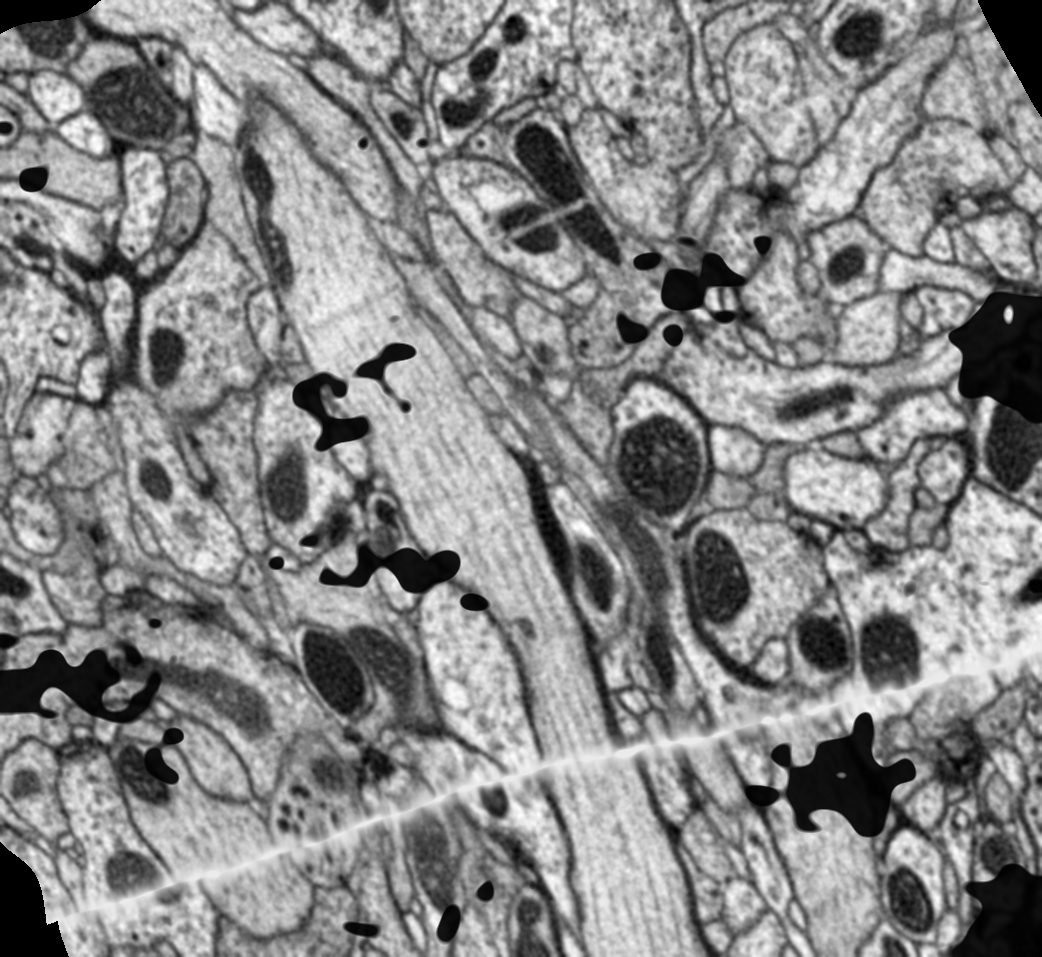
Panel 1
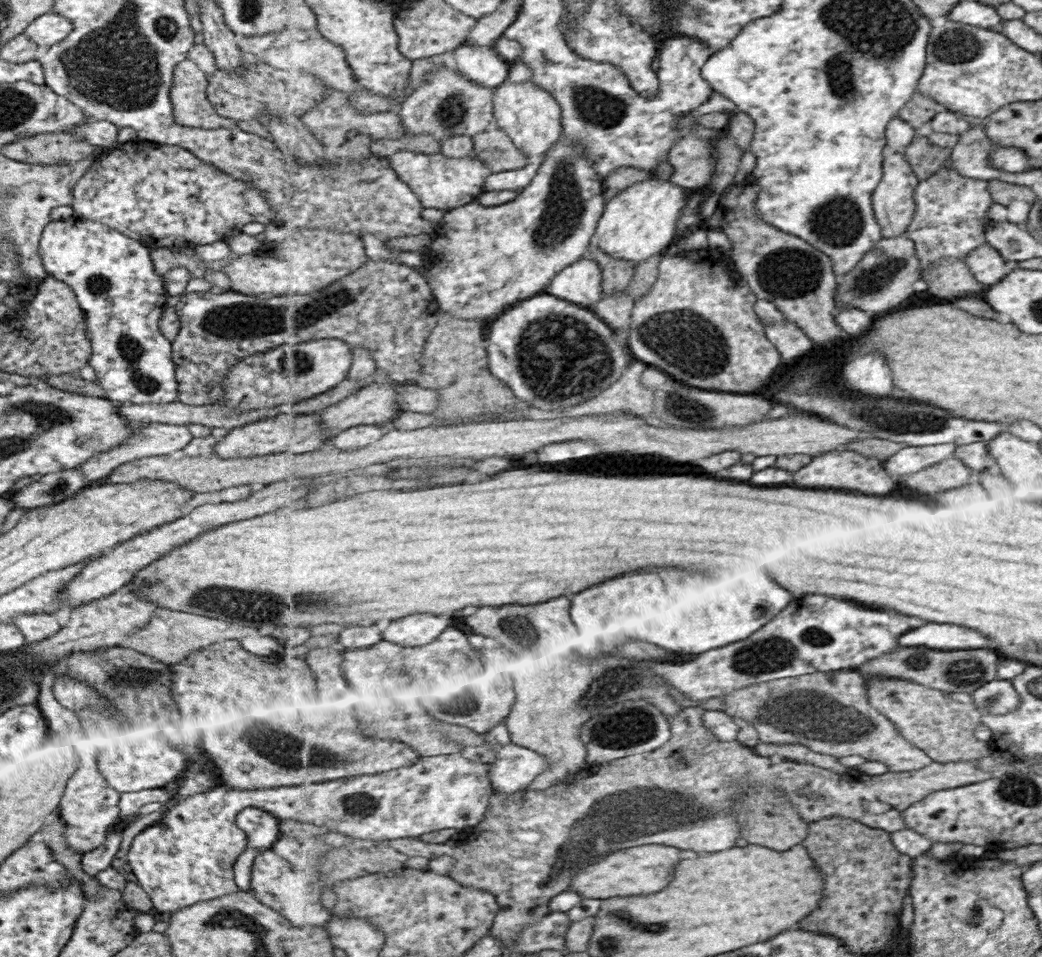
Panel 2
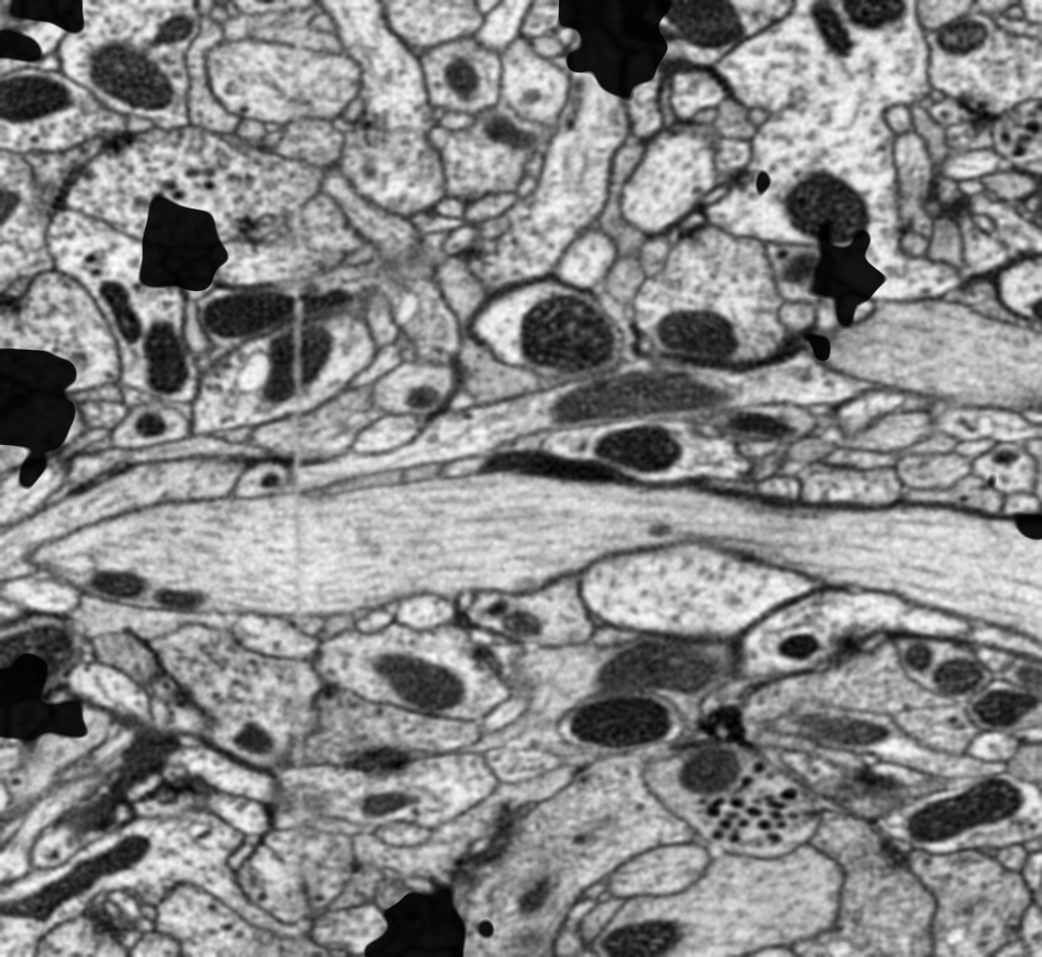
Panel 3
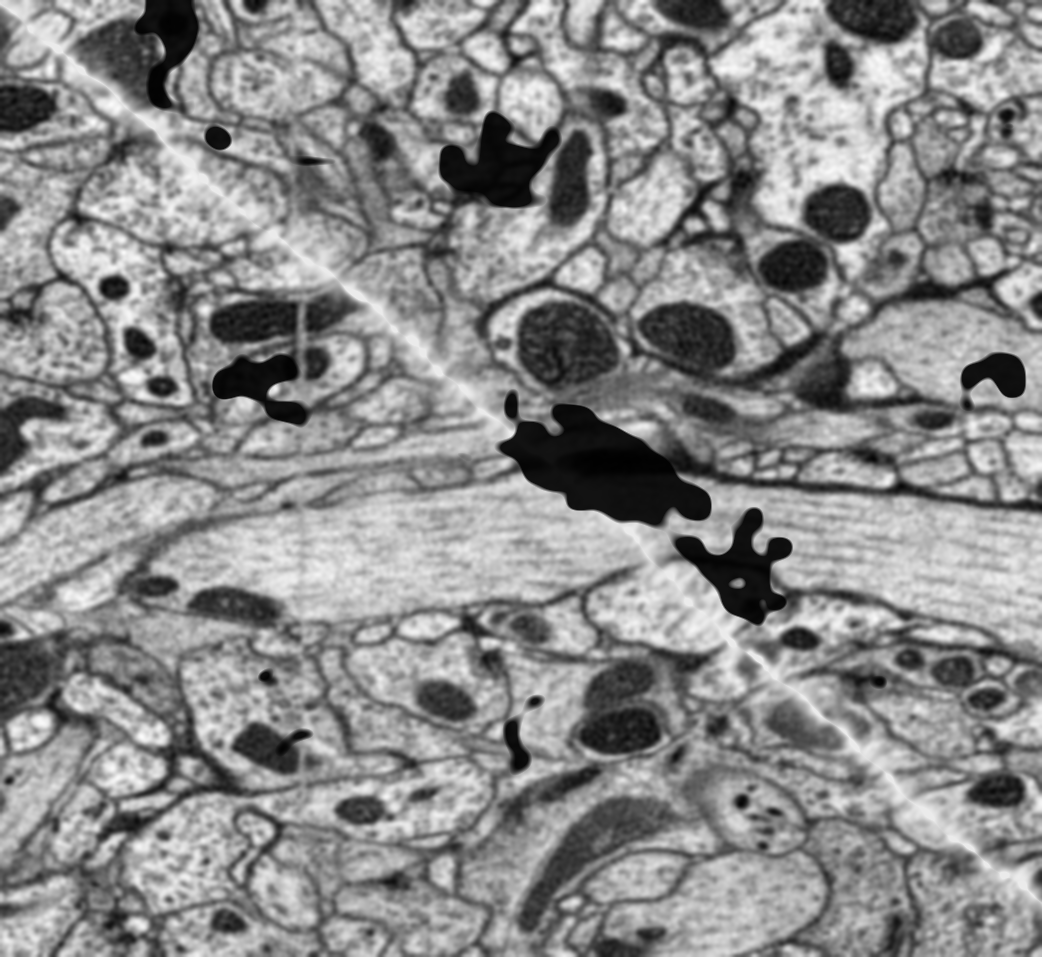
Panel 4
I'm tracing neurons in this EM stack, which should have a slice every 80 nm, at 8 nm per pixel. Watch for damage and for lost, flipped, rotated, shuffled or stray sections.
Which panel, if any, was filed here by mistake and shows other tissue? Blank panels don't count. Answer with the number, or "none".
none

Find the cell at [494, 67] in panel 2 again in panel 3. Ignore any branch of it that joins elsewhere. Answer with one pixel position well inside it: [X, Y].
[503, 25]

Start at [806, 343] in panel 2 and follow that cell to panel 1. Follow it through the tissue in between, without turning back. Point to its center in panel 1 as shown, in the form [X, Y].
[774, 664]

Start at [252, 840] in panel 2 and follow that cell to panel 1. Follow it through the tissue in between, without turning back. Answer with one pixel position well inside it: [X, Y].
[95, 370]

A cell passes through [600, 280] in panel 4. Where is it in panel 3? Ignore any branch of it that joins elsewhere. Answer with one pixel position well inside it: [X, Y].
[587, 261]

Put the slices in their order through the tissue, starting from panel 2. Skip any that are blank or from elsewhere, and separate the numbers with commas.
2, 4, 1, 3

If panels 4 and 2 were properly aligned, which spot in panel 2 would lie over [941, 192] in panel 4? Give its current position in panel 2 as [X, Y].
[937, 197]

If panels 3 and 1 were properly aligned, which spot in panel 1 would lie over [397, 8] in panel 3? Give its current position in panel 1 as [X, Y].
[890, 169]

